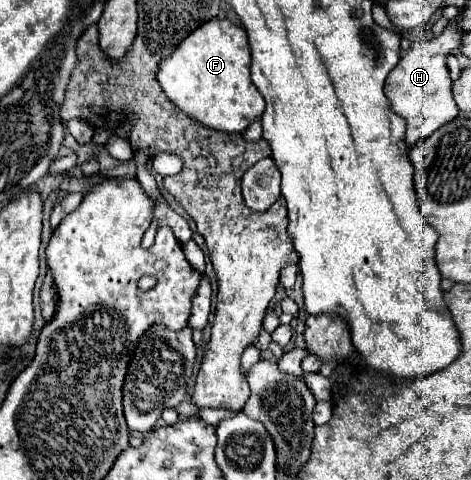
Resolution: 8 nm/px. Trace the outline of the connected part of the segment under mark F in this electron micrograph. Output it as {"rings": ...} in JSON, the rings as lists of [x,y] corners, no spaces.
{"rings":[[[213,20],[203,24],[177,46],[177,52],[161,62],[157,80],[167,98],[193,122],[205,128],[239,134],[265,112],[263,96],[251,82],[251,46],[241,26],[229,20]]]}

